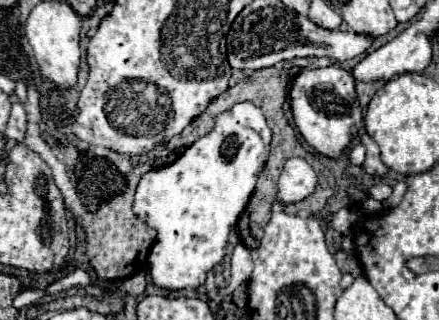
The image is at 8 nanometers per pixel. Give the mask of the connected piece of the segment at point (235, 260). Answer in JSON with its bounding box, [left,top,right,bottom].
[218,242,253,296]

